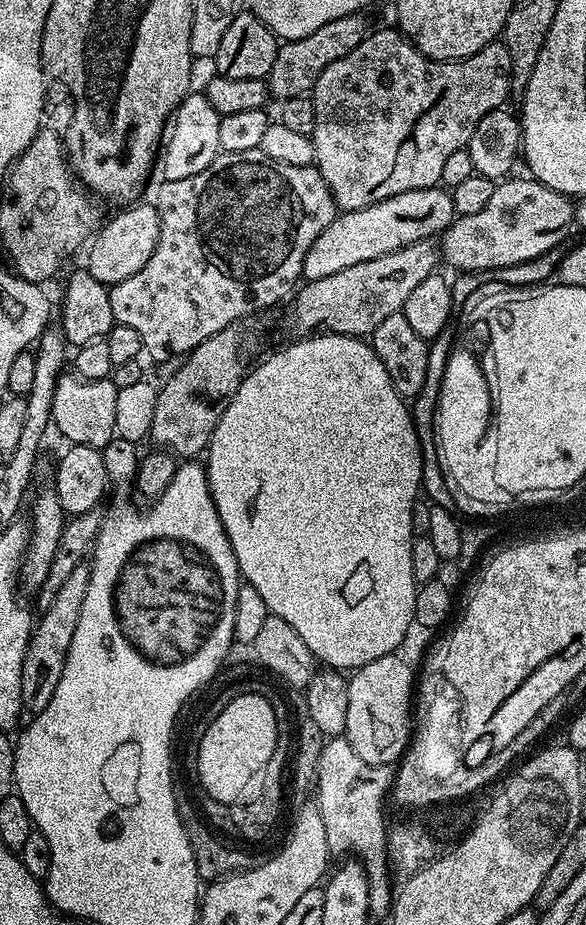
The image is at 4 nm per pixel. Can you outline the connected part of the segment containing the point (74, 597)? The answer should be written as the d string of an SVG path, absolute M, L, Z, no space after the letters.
M87 563L74 566L70 578L58 586L54 602L39 613L35 621L32 636L28 640L26 658L22 662L22 698L23 711L35 714L46 710L50 697L58 687L58 678L62 678L62 666L66 666L66 654L70 654L70 642L74 642L74 630L78 627L78 614L82 614L82 598L86 598L86 586L90 582L90 567Z

